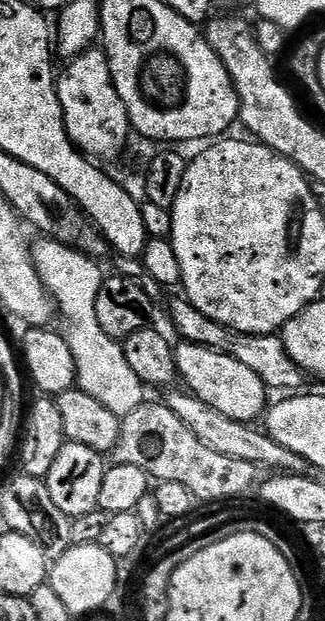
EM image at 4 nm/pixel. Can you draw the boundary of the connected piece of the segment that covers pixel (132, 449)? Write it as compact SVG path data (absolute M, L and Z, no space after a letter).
M144 400L130 414L122 418L120 440L112 451L113 464L132 464L144 468L155 483L175 482L184 484L202 502L222 502L225 498L238 498L249 486L260 482L259 467L244 460L232 460L220 456L208 448L176 417L176 412L166 406L165 401Z

